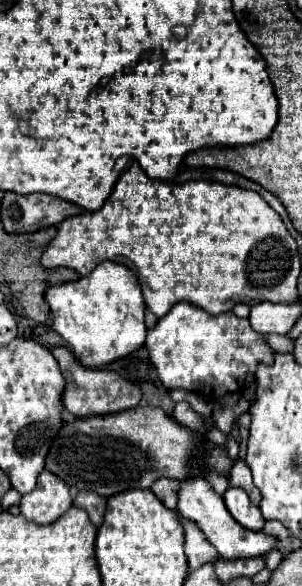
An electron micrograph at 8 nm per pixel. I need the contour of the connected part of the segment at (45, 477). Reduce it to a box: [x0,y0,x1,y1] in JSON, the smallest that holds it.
[21,470,73,524]

